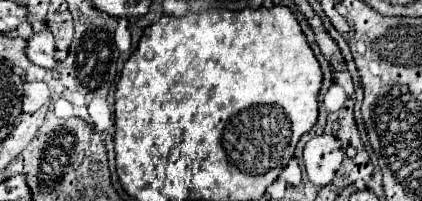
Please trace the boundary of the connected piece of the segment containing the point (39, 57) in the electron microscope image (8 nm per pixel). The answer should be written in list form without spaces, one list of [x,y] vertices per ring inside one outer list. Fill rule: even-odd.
[[[44,29],[42,33],[36,33],[28,39],[28,49],[26,55],[30,61],[34,61],[36,65],[44,67],[44,69],[54,69],[56,67],[56,57],[54,57],[56,45],[54,45],[54,37],[48,29]]]

